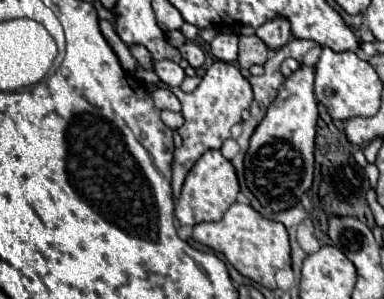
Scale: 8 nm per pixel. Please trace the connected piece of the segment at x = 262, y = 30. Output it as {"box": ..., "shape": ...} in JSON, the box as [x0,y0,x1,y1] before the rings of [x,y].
{"box":[257,17,291,49],"shape":[[[281,17],[273,19],[273,21],[267,21],[265,25],[261,25],[257,29],[257,37],[269,47],[269,49],[281,49],[289,37],[291,37],[291,29],[289,29],[289,23]]]}

